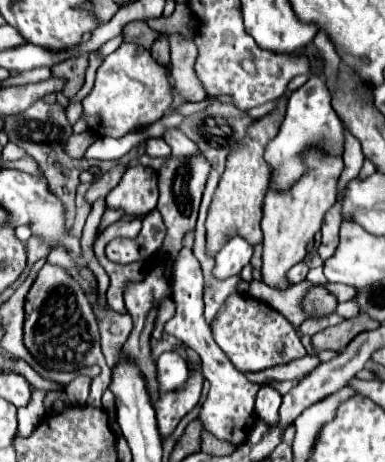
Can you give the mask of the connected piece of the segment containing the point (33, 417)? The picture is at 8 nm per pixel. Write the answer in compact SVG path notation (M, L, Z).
M33 389L33 401L27 407L21 407L19 413L19 435L21 437L29 437L29 433L33 433L33 429L41 423L41 417L45 417L45 407L43 407L43 399L45 399L45 391L37 391Z

